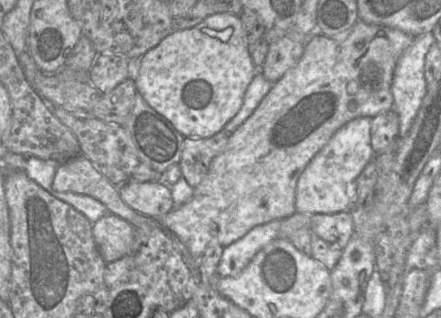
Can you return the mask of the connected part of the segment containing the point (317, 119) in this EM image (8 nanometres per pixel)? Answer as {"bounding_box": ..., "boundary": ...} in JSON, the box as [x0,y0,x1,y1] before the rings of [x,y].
{"bounding_box":[52,21,414,258],"boundary":[[[359,21],[344,35],[328,37],[315,32],[305,43],[299,61],[262,99],[254,112],[231,134],[224,149],[214,157],[202,181],[193,188],[192,197],[180,206],[173,207],[161,219],[153,219],[127,205],[120,197],[116,185],[83,154],[58,165],[52,186],[59,192],[85,194],[102,202],[110,211],[132,226],[160,220],[161,226],[176,234],[194,258],[200,258],[208,245],[233,243],[253,227],[275,219],[285,219],[296,212],[296,186],[298,179],[314,156],[346,123],[359,117],[373,118],[393,109],[391,85],[394,70],[403,52],[414,37],[382,25]]]}

